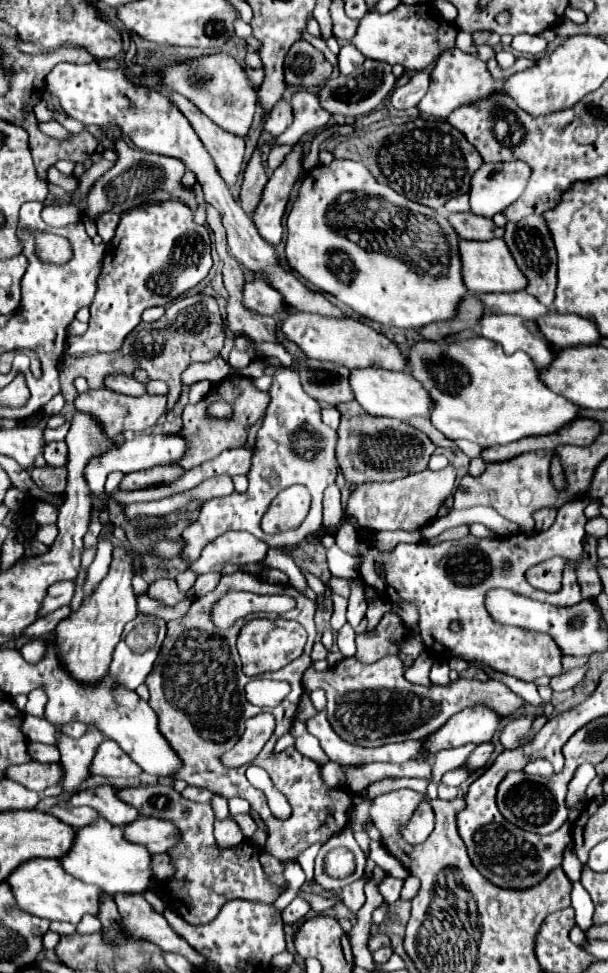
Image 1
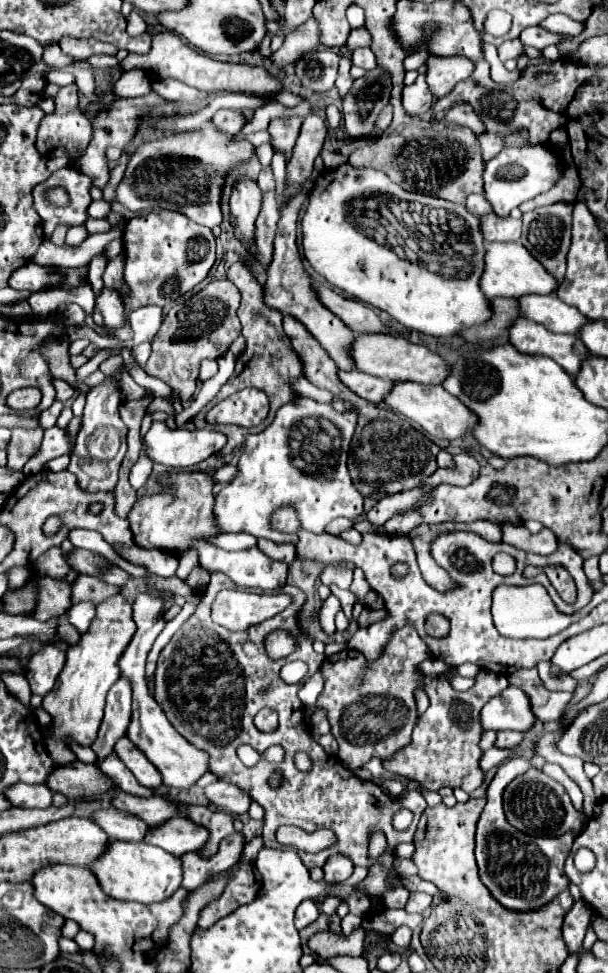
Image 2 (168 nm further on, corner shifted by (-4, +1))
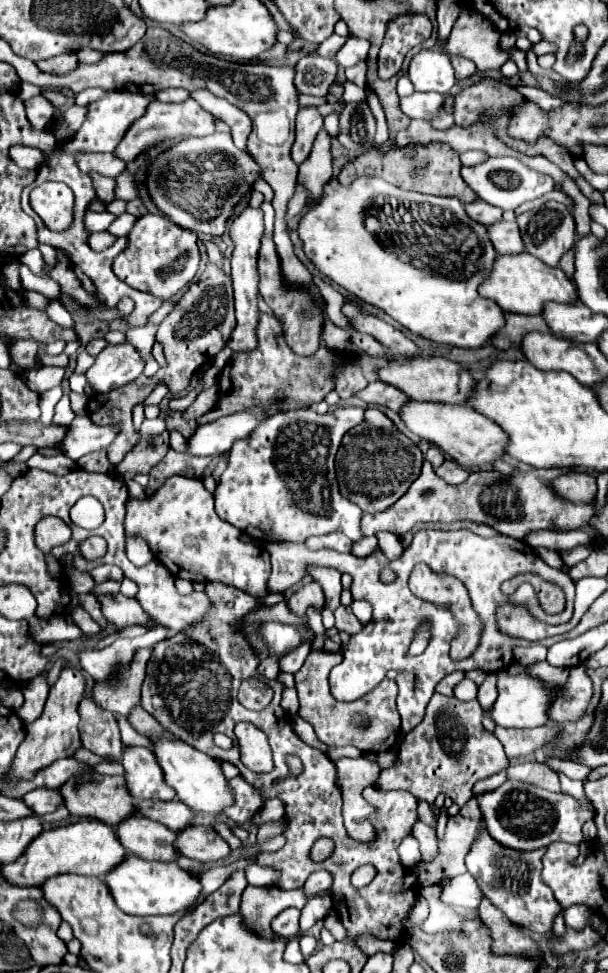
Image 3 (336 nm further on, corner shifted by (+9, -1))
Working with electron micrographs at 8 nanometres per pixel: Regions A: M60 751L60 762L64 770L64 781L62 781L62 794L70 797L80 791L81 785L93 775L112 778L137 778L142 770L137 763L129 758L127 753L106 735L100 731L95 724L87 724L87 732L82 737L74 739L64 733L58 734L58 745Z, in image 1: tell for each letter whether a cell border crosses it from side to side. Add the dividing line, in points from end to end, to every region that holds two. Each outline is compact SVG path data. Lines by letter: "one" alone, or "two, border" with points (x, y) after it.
A: two, border (105, 737), (97, 747), (89, 763), (89, 771), (91, 773)

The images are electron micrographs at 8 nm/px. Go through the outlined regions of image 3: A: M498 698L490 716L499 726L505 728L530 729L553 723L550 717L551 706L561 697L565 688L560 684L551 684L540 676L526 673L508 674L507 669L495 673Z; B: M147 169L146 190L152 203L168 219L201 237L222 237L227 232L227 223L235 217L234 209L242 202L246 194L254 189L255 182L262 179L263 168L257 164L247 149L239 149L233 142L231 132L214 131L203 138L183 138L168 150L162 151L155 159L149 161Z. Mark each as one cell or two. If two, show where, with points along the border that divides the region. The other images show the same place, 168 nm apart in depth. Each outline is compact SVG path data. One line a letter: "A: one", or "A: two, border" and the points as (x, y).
A: one
B: one

